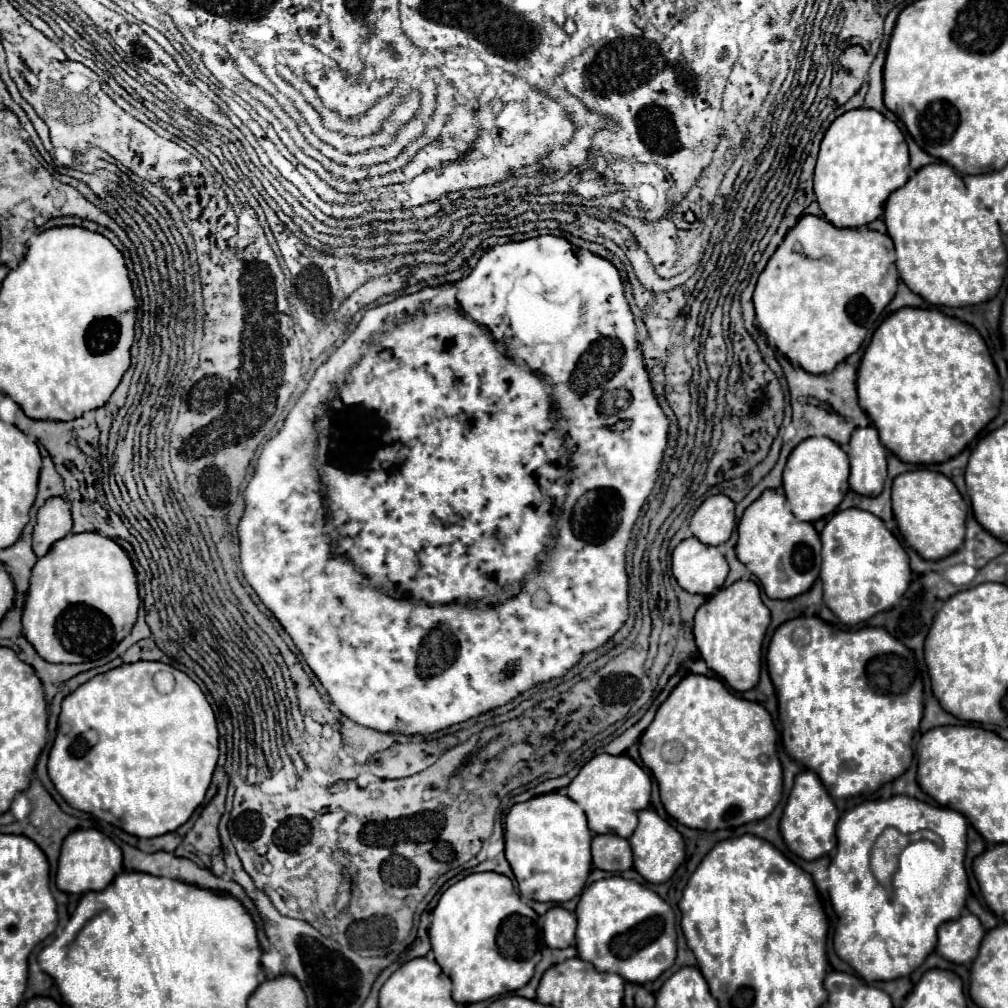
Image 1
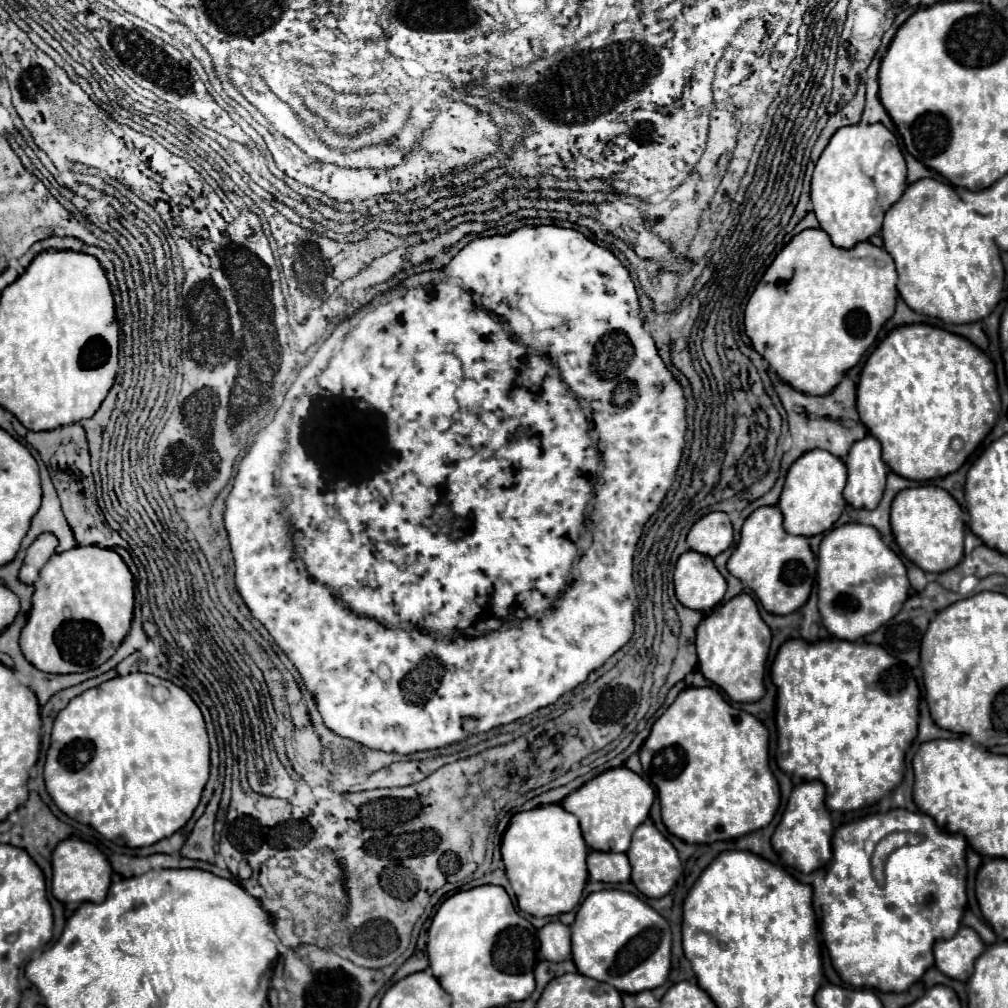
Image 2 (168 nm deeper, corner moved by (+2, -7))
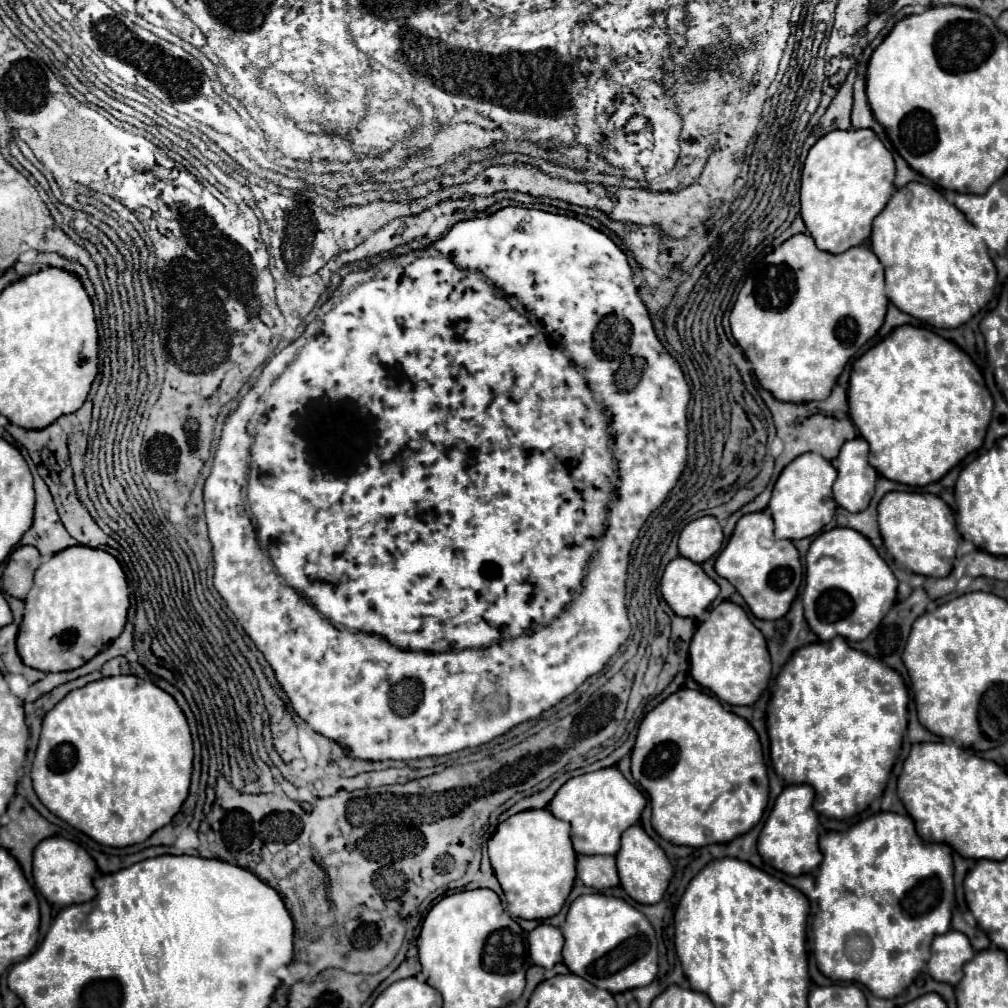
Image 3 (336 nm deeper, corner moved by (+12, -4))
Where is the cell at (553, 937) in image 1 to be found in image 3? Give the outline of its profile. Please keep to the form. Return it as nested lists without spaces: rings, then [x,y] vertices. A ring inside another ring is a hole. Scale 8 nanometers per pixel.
[[[538,924],[528,934],[528,946],[530,946],[530,958],[534,964],[542,968],[552,968],[562,960],[562,946],[564,936],[560,928],[550,924]]]

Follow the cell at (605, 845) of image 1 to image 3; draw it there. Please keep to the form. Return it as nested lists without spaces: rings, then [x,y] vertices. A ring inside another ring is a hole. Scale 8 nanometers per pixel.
[[[578,856],[576,870],[578,878],[596,890],[612,888],[620,882],[614,856]]]

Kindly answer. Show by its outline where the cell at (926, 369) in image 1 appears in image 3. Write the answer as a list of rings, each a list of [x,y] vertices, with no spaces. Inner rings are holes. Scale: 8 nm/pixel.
[[[900,326],[852,366],[850,418],[870,444],[870,464],[888,480],[926,486],[984,442],[994,400],[972,358],[928,328]]]

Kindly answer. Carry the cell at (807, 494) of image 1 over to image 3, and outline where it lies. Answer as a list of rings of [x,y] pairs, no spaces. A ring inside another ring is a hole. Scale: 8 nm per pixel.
[[[806,452],[794,458],[778,476],[768,510],[774,518],[778,538],[800,540],[818,534],[834,516],[836,502],[832,496],[832,484],[836,480],[836,468],[816,452]]]

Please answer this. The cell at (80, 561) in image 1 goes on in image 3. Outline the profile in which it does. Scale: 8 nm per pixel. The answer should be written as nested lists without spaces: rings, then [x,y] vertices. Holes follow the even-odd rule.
[[[70,546],[40,564],[16,638],[22,662],[40,672],[76,670],[120,636],[128,614],[128,584],[118,560],[96,548]]]

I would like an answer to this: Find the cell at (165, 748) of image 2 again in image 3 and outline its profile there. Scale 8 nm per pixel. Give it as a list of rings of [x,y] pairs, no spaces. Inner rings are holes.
[[[110,676],[72,690],[44,716],[30,776],[34,792],[52,814],[102,846],[124,848],[144,842],[176,816],[188,796],[192,758],[186,716],[166,690],[138,676]]]

